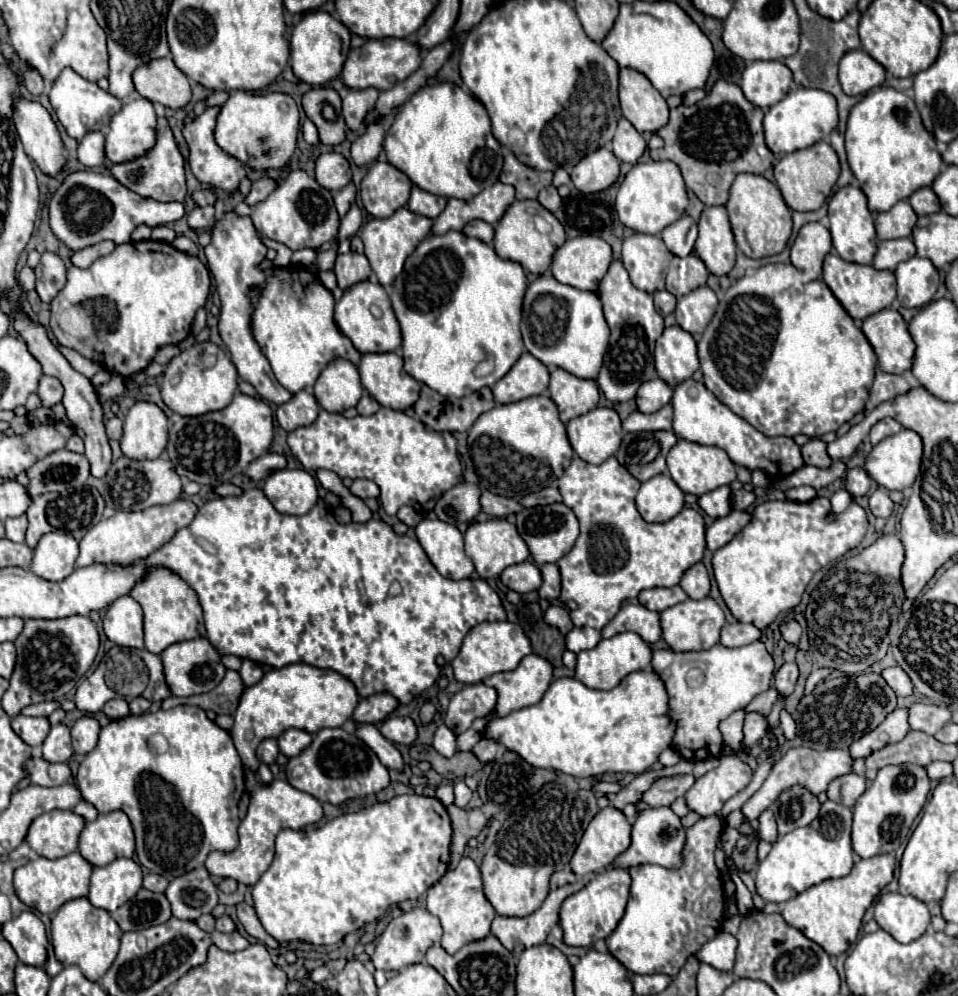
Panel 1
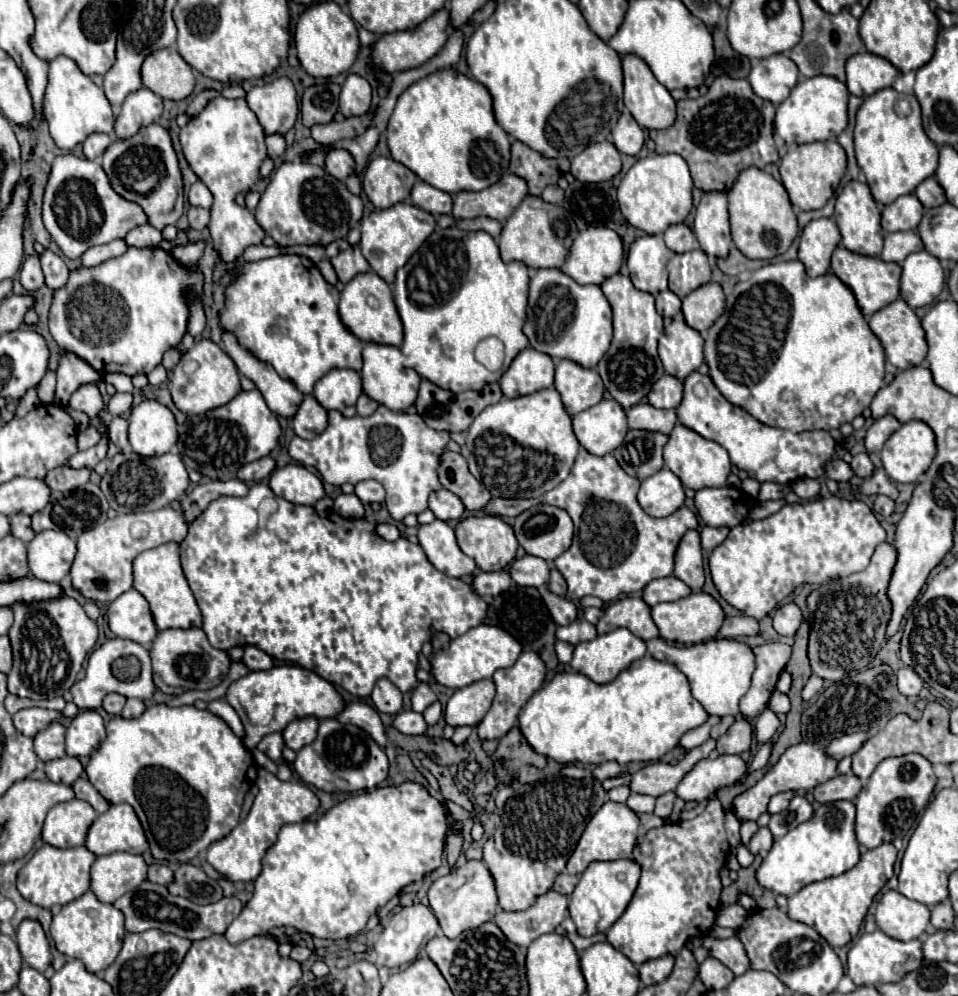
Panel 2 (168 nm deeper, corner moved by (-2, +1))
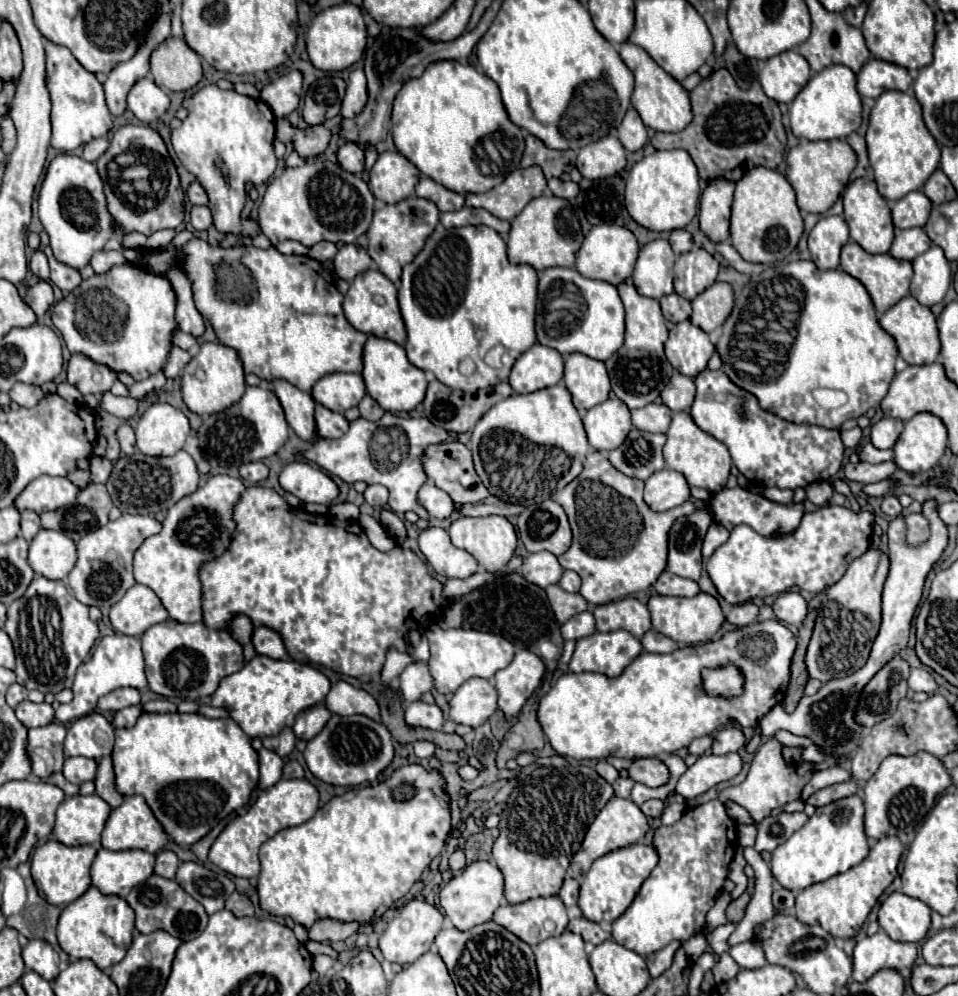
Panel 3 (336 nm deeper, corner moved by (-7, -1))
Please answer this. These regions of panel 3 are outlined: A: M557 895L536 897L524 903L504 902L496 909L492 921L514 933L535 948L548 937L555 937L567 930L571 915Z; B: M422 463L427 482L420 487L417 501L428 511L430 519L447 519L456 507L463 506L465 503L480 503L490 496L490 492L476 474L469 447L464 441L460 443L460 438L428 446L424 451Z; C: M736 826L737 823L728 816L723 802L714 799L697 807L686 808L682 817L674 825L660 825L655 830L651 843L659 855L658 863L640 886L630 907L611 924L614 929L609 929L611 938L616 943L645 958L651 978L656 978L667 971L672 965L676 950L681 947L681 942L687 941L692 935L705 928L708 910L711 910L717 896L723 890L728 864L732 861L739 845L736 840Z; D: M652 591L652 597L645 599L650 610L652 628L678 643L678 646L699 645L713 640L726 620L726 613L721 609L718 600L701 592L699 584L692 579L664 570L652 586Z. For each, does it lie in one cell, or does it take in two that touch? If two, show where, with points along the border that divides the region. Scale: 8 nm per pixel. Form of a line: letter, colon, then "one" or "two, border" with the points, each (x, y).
A: one
B: two, border (427, 482), (431, 481), (443, 490), (455, 507)
C: two, border (680, 942), (676, 939), (672, 940), (666, 946), (662, 946), (644, 957)
D: two, border (653, 592), (685, 597), (693, 596), (700, 592)

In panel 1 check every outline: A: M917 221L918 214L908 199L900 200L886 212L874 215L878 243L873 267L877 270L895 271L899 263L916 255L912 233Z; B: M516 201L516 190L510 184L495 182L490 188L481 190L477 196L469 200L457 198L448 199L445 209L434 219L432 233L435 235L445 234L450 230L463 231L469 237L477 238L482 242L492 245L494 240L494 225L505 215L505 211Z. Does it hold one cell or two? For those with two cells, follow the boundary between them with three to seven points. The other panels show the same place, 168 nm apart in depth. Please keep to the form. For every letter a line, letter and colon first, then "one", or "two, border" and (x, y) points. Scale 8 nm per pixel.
A: two, border (911, 237), (896, 237), (878, 241)
B: two, border (493, 225), (482, 219), (473, 219), (462, 230)

